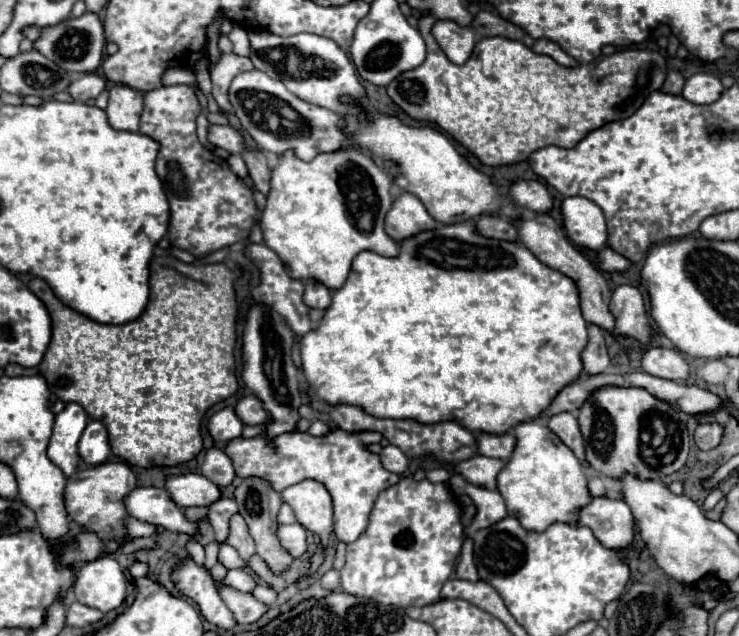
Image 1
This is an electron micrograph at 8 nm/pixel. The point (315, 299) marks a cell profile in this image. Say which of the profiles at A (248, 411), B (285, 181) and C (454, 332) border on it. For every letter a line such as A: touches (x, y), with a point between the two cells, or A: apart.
A: apart
B: touches (319, 283)
C: touches (331, 301)

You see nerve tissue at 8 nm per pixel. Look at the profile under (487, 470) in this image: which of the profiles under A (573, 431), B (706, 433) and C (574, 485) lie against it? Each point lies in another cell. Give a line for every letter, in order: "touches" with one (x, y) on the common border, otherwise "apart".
A: apart
B: apart
C: touches (498, 473)

